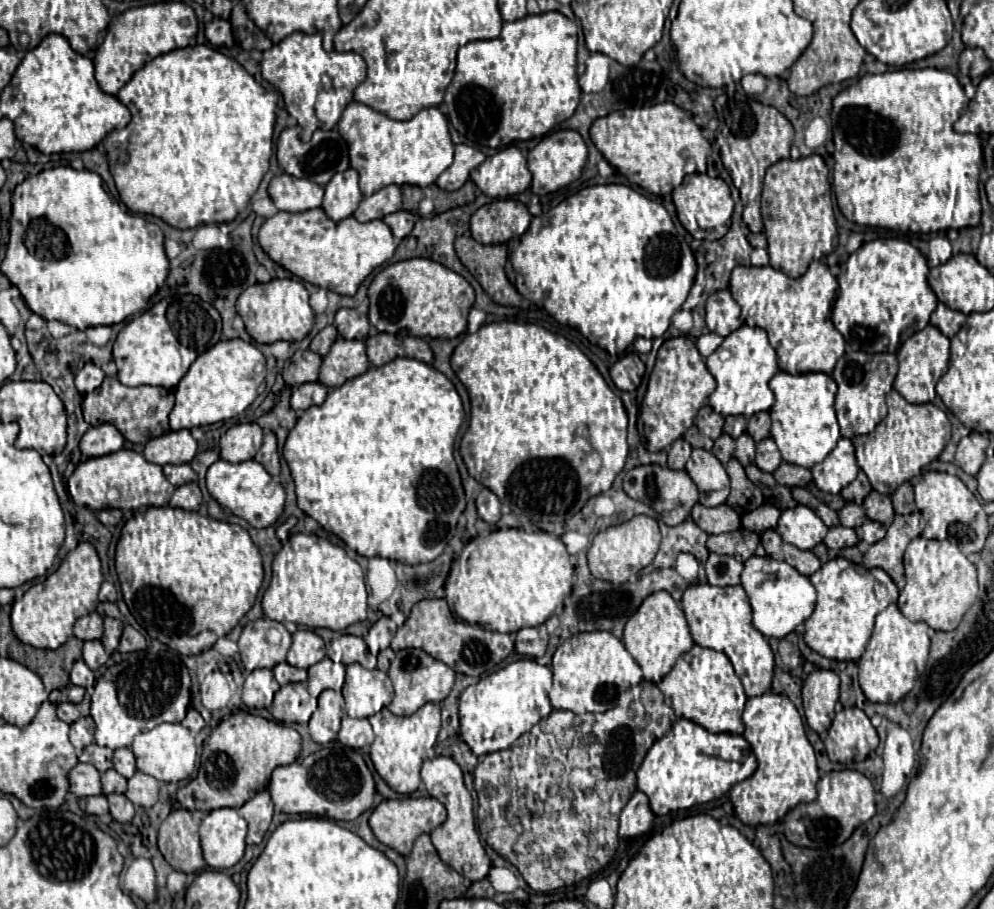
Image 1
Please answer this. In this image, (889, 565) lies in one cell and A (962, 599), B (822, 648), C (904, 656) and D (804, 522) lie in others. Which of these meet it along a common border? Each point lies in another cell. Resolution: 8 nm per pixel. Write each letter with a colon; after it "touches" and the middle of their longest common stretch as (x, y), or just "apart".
A: touches (903, 563)
B: touches (885, 572)
C: apart
D: apart

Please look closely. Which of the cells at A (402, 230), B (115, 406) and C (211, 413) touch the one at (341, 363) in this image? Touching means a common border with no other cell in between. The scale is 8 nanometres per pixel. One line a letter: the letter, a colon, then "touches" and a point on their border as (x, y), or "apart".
A: apart
B: apart
C: apart

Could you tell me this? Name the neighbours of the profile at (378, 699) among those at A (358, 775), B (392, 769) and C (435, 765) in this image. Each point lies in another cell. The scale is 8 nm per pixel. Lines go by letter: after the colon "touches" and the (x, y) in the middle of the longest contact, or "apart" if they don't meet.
A: apart
B: touches (378, 712)
C: apart

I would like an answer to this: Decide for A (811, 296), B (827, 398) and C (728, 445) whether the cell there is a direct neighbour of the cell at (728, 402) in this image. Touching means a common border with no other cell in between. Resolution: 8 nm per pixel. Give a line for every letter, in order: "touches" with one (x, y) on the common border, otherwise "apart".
A: touches (768, 341)
B: touches (772, 390)
C: apart

